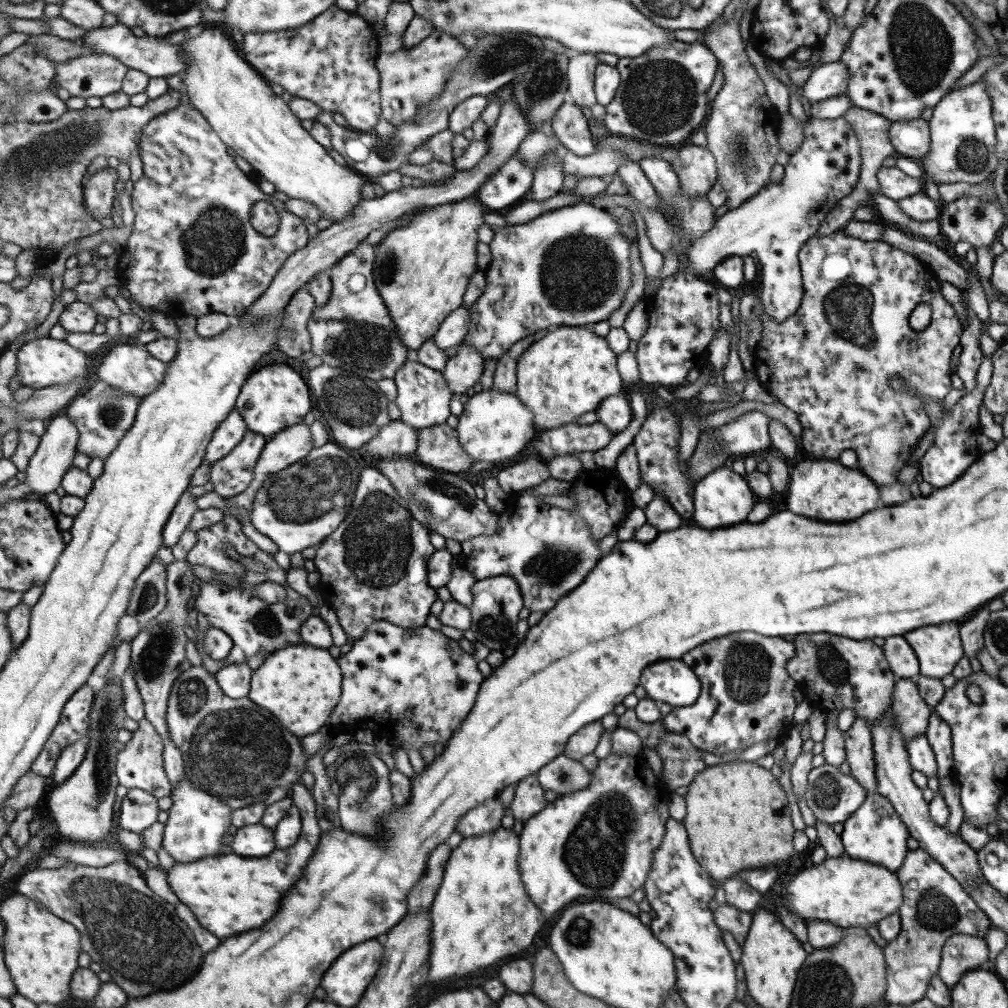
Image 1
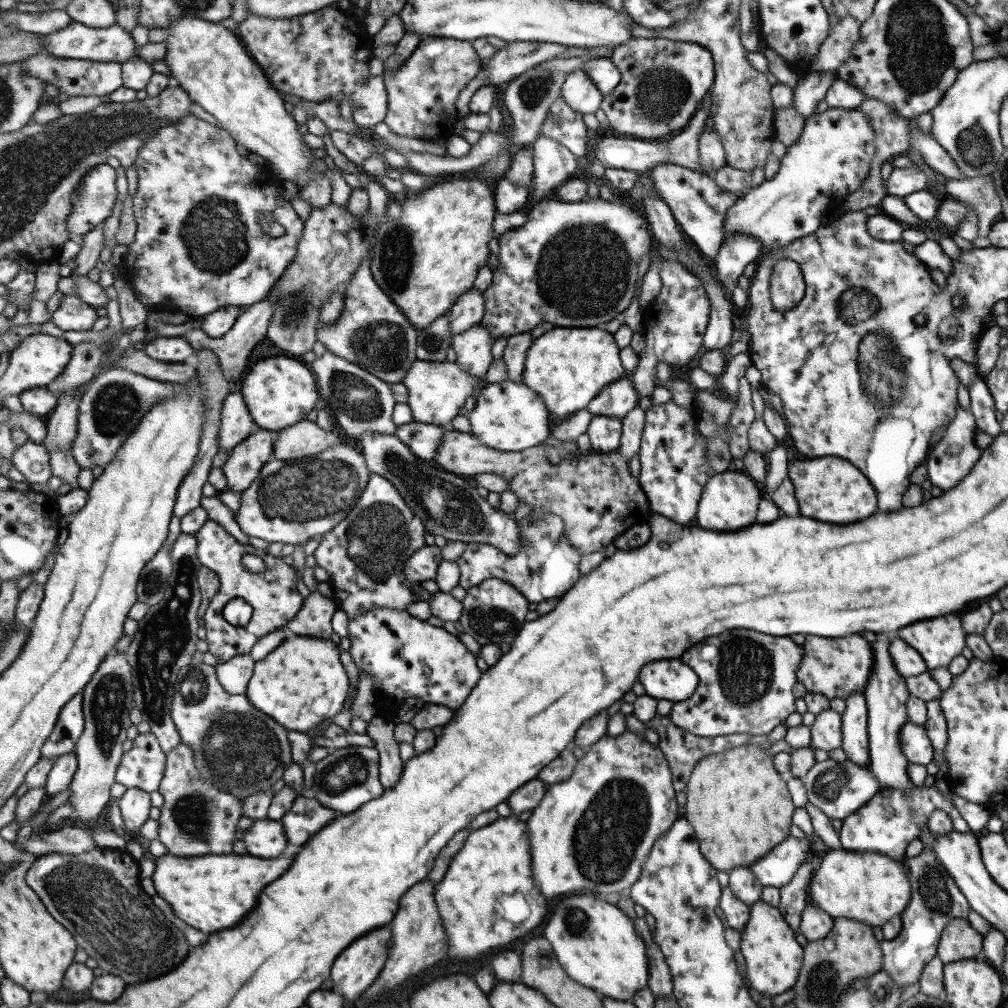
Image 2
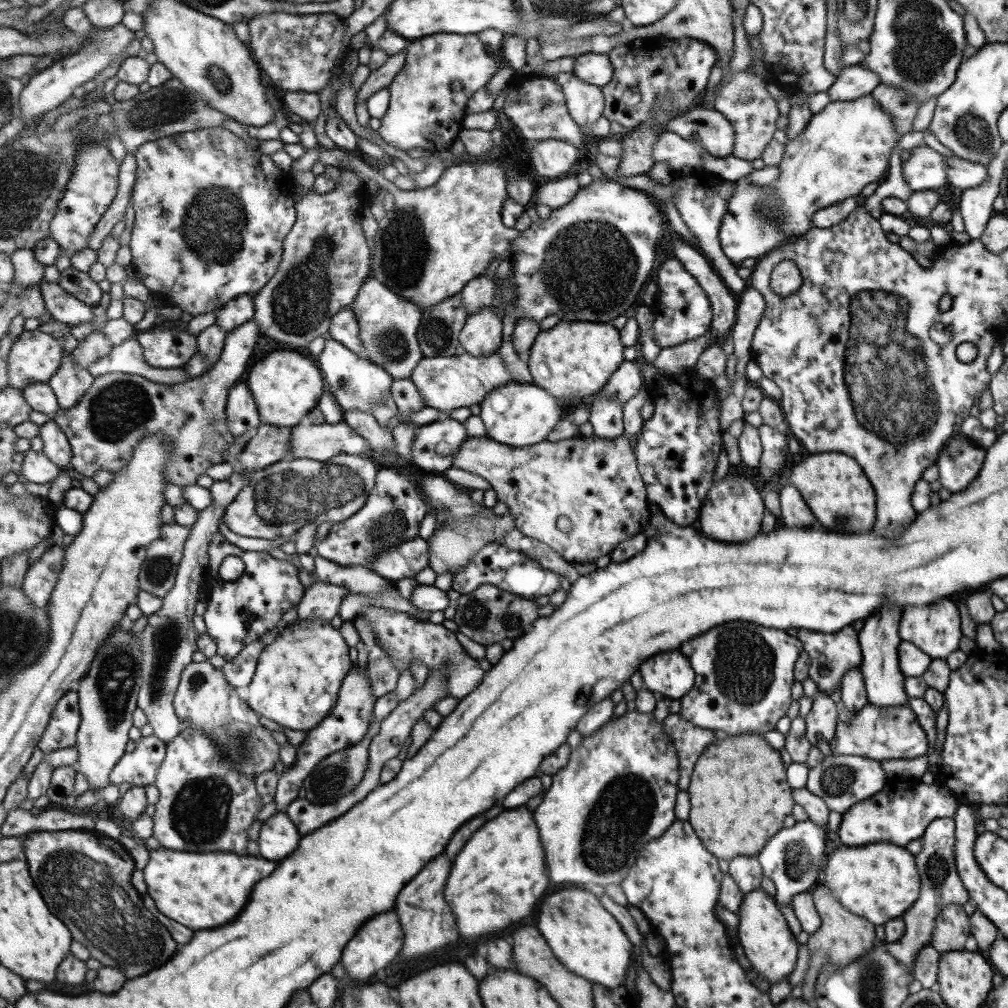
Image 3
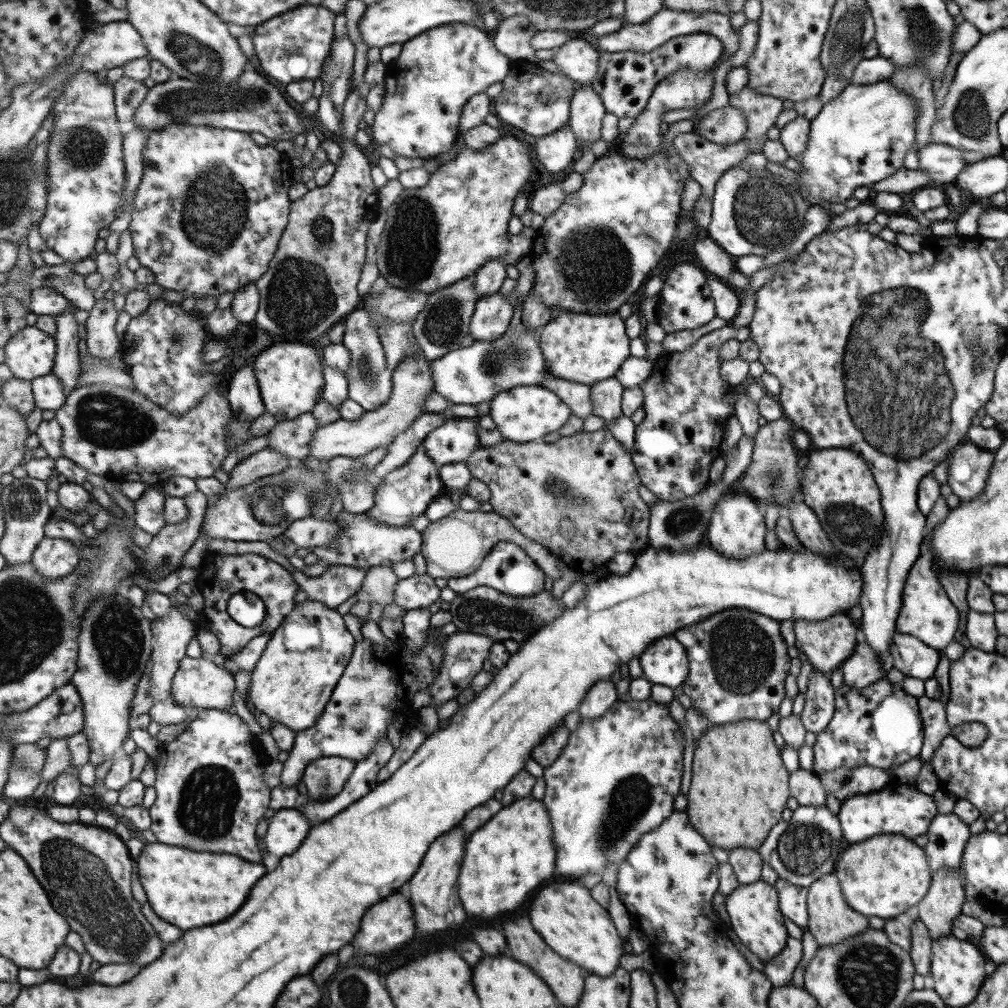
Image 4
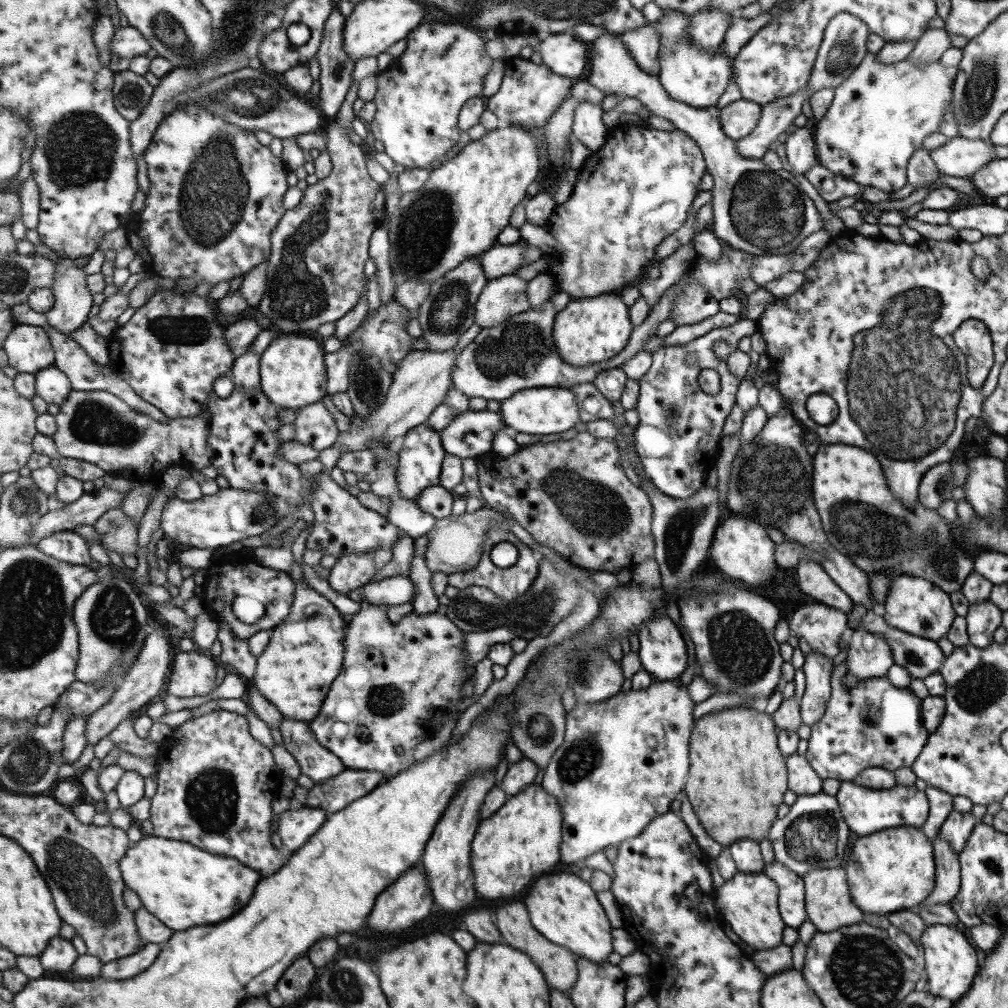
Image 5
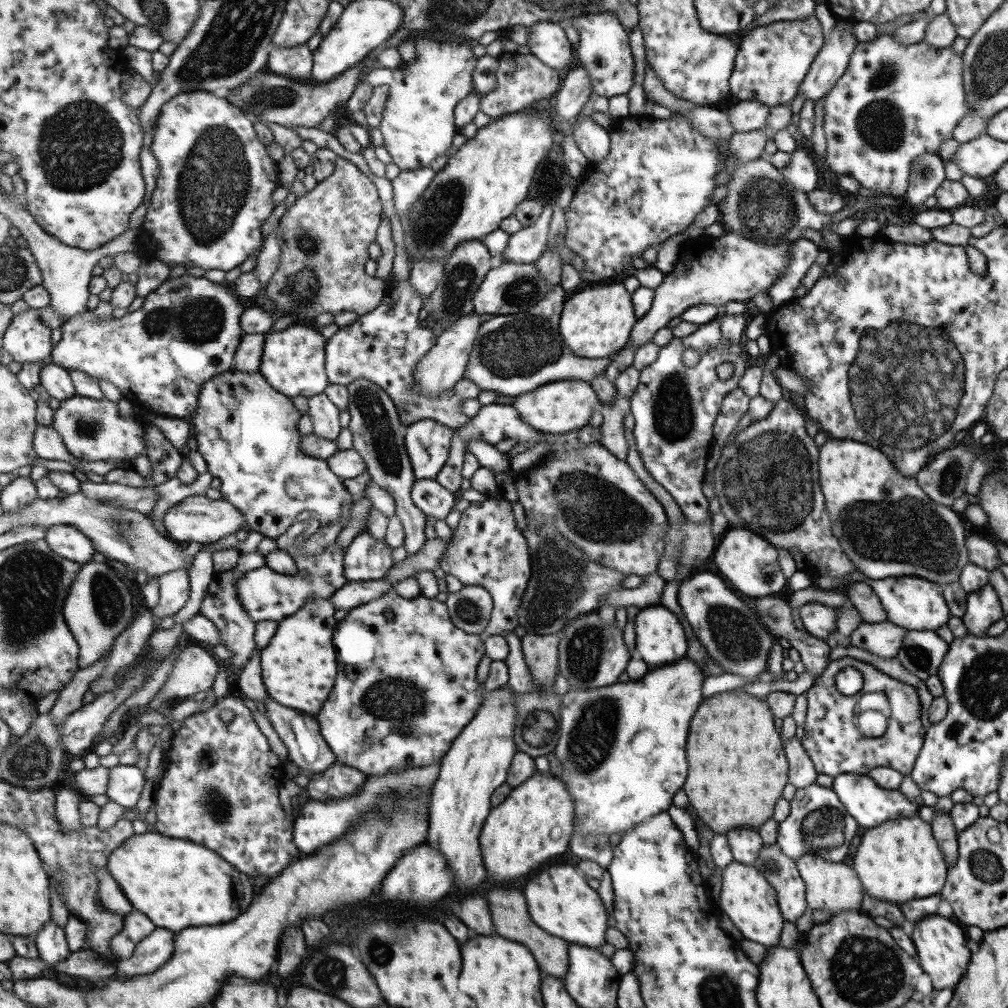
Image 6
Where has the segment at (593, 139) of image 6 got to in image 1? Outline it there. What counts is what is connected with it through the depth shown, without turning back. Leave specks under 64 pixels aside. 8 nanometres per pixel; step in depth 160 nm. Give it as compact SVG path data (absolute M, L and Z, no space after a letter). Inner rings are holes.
M585 52L571 54L568 64L568 98L582 108L588 109L598 103L596 96L596 68L600 62L599 53Z

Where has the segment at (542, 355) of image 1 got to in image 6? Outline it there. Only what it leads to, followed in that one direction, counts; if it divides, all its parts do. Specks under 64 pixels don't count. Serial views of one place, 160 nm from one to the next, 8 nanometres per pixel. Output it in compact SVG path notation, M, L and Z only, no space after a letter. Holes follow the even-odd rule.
M623 281L608 285L584 286L569 295L560 321L561 332L568 348L577 356L587 359L603 359L615 356L630 343L638 324L633 295Z

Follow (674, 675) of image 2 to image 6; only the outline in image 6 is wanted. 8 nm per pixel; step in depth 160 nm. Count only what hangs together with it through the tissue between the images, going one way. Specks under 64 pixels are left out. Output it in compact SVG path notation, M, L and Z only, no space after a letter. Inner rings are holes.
M655 606L637 616L637 648L645 662L665 666L687 656L689 640L679 618L669 608Z

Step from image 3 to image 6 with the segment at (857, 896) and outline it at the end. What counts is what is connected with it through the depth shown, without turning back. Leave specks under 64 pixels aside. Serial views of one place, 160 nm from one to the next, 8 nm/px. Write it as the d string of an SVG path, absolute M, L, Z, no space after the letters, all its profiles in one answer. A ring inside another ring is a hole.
M918 813L886 820L861 836L851 866L860 880L863 893L889 904L903 904L940 892L946 879L946 862L933 839L930 824Z

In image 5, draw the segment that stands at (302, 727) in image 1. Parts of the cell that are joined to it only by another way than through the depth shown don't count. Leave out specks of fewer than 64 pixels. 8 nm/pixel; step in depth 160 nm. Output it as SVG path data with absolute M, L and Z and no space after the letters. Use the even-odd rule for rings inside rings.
M303 578L295 581L295 583L296 597L294 608L289 618L272 629L273 638L271 638L267 650L261 656L258 656L256 675L252 680L253 684L257 685L257 688L261 691L261 694L272 703L275 703L285 717L305 721L310 724L322 711L323 703L326 702L329 690L331 690L331 684L335 682L335 678L343 670L348 622L343 620L341 612L325 596L319 594L317 590L313 590ZM313 604L319 605L321 608L320 611L312 615L305 614L305 610L309 606L313 606Z

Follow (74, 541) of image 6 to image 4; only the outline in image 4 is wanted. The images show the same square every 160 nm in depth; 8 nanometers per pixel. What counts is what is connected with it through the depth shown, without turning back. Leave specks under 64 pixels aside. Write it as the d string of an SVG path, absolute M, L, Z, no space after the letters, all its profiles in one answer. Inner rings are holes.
M48 537L39 543L32 558L37 574L45 580L61 580L73 574L81 559L80 550L73 541Z

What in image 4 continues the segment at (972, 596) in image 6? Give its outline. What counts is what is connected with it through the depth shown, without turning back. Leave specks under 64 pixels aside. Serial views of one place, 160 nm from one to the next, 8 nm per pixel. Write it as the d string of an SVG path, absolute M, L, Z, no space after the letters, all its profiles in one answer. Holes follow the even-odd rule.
M966 612L965 636L971 647L993 652L998 632L994 627L994 613Z

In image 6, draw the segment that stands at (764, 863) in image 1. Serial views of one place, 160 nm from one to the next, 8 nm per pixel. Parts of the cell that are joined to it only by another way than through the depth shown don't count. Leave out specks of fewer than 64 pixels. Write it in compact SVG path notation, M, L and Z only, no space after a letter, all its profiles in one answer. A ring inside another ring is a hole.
M731 689L703 700L703 708L691 724L687 746L691 770L683 790L709 830L723 835L735 828L757 831L771 817L773 805L788 784L782 743L763 698Z

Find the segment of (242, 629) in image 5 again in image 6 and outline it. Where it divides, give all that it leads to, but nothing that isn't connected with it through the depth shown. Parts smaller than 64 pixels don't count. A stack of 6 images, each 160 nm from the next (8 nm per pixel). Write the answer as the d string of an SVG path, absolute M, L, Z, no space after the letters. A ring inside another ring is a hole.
M339 544L326 546L318 555L307 556L303 550L303 553L295 555L294 559L299 567L299 572L294 575L279 573L270 567L265 567L250 571L238 580L241 602L256 623L268 620L280 623L302 610L310 597L330 598L349 581L344 567L346 550Z

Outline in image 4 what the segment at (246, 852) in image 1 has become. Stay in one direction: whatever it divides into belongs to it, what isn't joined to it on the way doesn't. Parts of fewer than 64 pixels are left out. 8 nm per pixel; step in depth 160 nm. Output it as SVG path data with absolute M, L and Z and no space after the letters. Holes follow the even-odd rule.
M281 809L268 821L269 832L265 835L267 850L277 856L293 854L314 828L312 820L299 809Z

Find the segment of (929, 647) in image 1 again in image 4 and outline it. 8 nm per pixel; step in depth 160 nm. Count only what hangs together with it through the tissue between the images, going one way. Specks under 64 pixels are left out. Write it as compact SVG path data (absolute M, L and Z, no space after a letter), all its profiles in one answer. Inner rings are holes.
M939 495L929 514L926 515L925 526L923 526L923 542L919 548L920 554L911 570L909 570L909 574L907 574L907 580L905 580L905 586L903 586L903 596L901 596L900 611L895 619L897 633L914 636L936 651L943 650L946 644L954 640L953 633L957 628L957 622L959 622L958 610L954 604L951 604L950 600L947 600L948 596L945 596L943 587L937 584L935 574L931 571L932 554L928 542L931 532L933 532L935 526L943 523L948 510L945 499Z

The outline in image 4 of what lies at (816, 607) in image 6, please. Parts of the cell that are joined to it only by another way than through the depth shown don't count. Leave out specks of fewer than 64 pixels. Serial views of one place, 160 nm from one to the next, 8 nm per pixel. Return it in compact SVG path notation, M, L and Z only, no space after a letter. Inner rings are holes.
M841 614L829 616L825 620L809 622L809 620L795 620L793 622L794 646L803 654L812 664L815 671L822 672L829 676L839 664L841 664L852 652L856 645L859 633L856 630L852 620Z

